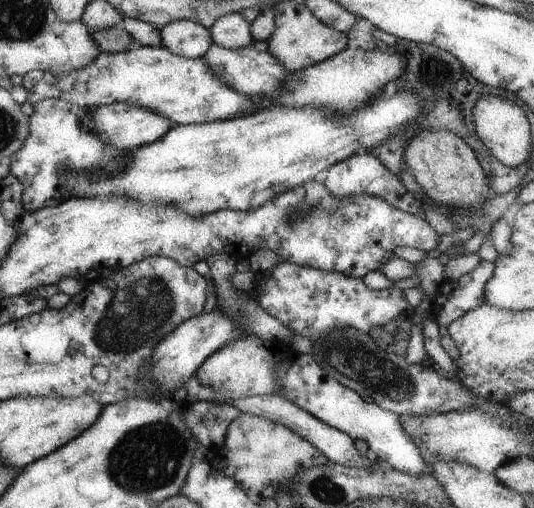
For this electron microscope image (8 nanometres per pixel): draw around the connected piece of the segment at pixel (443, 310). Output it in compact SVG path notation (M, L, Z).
M481 260L473 270L457 281L443 281L437 295L430 301L429 312L437 320L440 342L451 359L458 358L459 350L448 332L448 325L464 313L484 303L484 285L491 279L494 263Z

